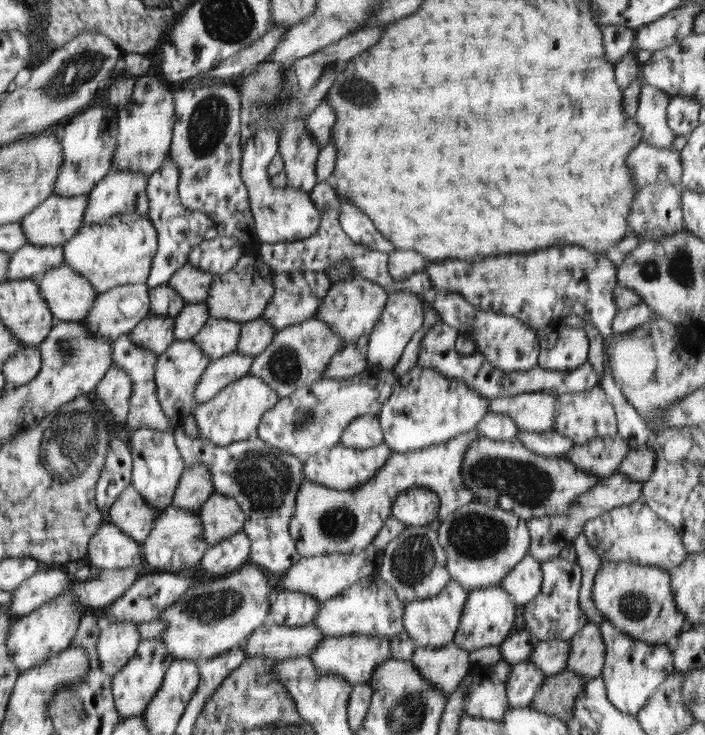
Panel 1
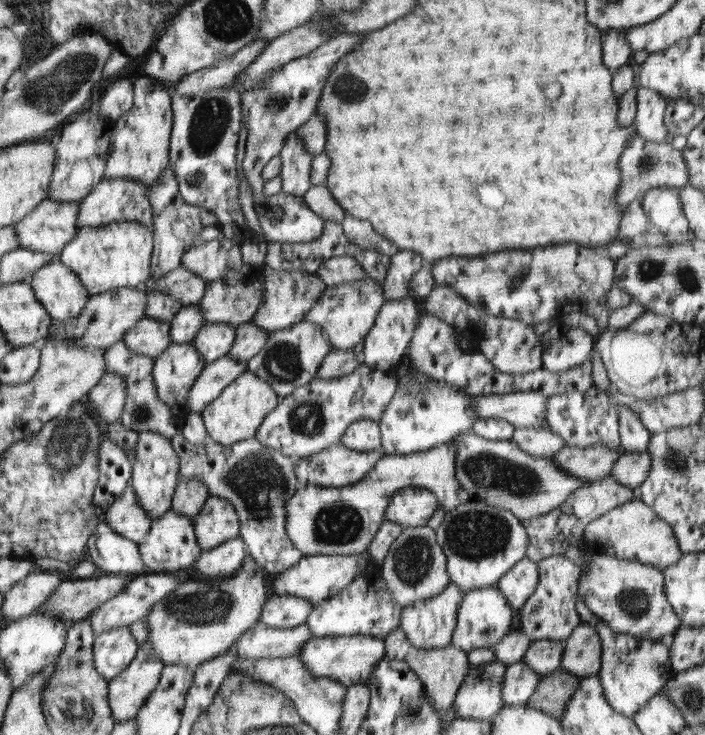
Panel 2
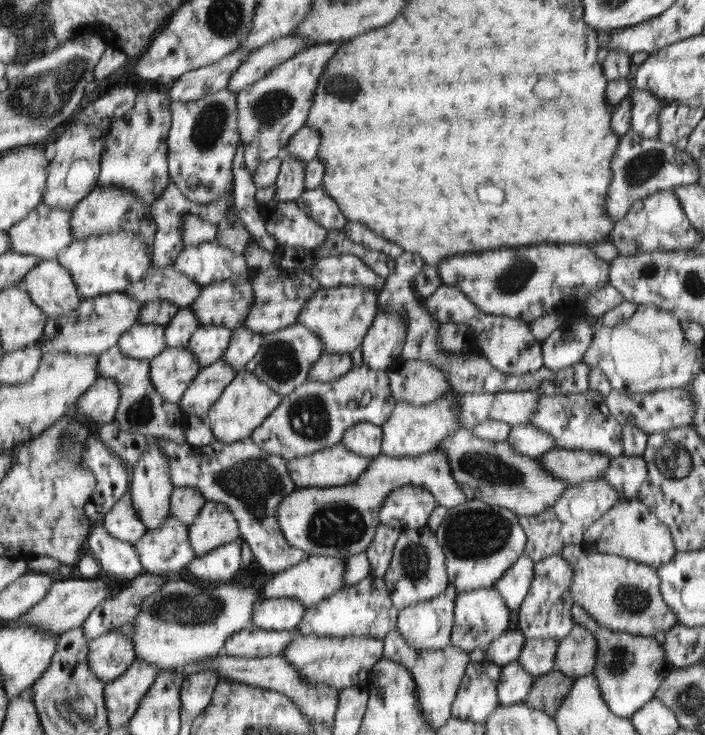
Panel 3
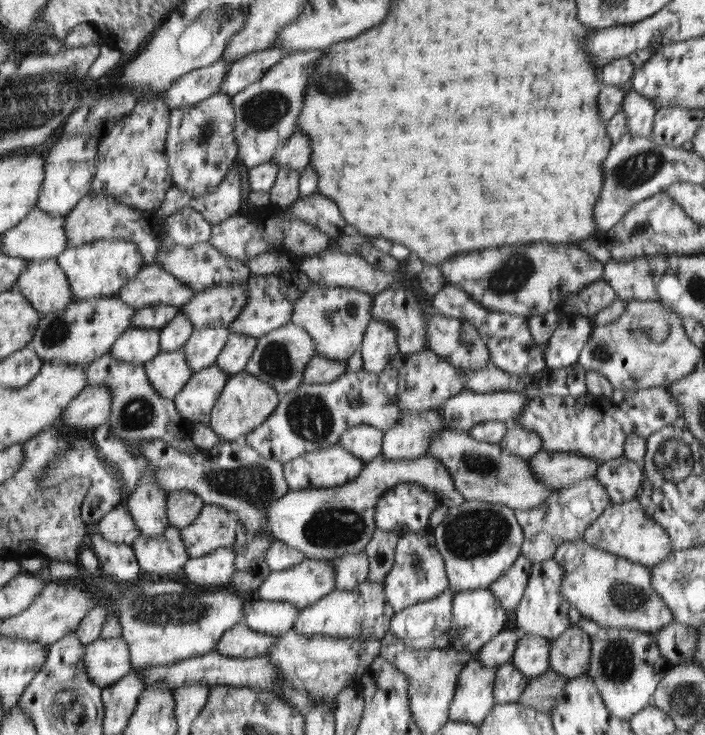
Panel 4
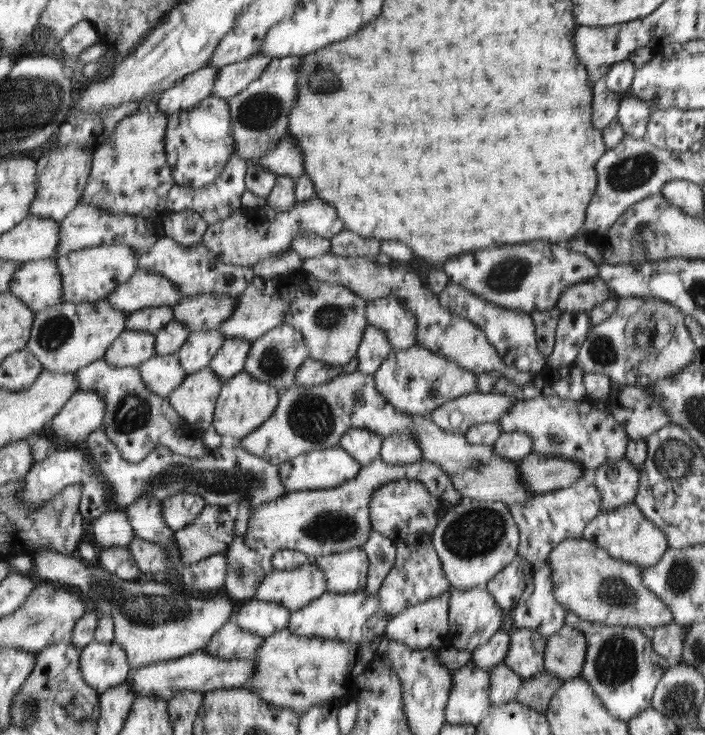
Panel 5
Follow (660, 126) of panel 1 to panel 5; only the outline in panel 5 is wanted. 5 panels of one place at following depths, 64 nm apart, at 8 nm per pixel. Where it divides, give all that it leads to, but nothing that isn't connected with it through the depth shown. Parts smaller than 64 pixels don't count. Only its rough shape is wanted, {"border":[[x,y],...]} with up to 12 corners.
{"border":[[628,92],[616,119],[626,135],[642,139],[653,111]]}

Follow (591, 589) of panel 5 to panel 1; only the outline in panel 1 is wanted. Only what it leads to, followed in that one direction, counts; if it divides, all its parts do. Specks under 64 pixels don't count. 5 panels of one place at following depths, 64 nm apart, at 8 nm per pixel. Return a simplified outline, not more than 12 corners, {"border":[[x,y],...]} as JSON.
{"border":[[604,558],[593,599],[650,645],[679,636],[670,573]]}

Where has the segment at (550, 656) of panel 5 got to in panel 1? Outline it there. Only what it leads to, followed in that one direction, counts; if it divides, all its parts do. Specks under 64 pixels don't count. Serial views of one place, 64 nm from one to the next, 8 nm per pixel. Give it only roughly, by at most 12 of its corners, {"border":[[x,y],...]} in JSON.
{"border":[[596,623],[570,640],[566,669],[601,677],[605,646]]}

